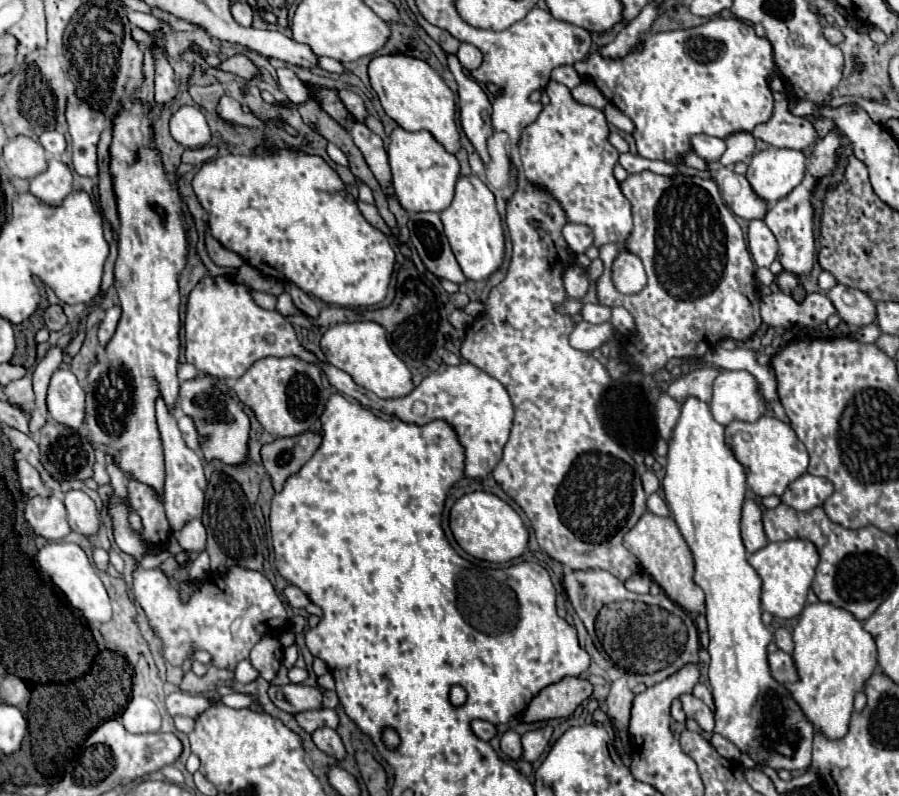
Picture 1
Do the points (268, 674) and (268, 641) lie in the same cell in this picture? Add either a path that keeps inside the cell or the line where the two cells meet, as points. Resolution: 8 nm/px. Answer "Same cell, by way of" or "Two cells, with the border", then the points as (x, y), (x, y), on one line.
Same cell, by way of (268, 658)

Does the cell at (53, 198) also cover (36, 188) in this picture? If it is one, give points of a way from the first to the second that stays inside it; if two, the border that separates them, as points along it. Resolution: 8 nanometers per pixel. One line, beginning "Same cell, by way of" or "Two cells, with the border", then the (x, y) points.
Same cell, by way of (45, 193)

